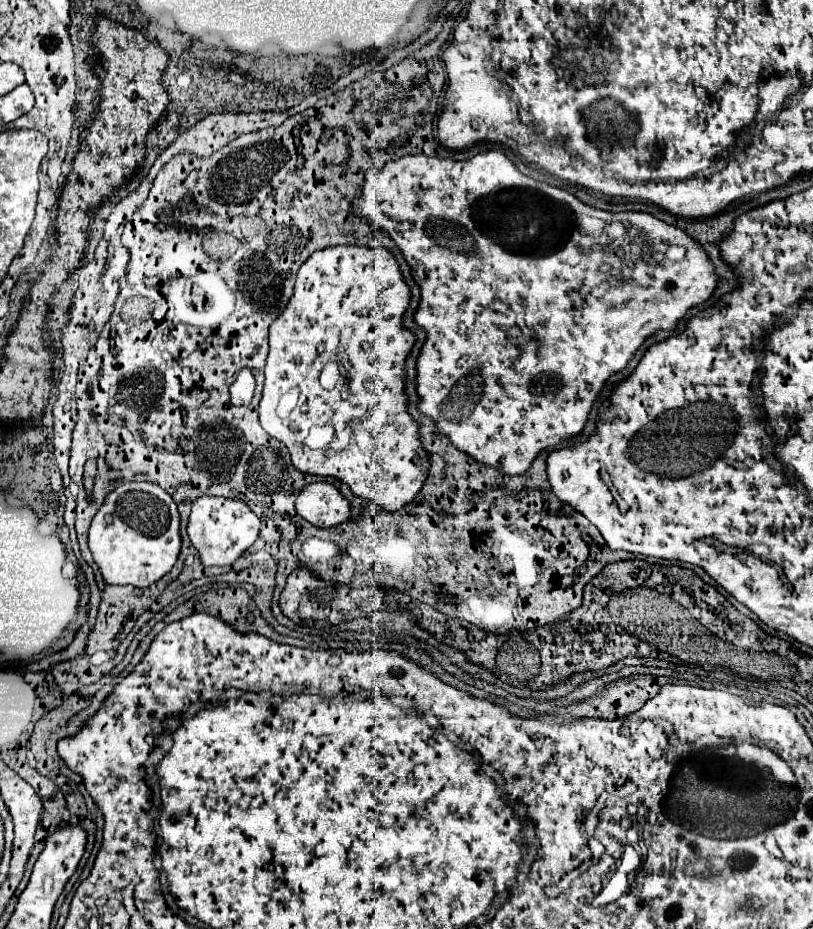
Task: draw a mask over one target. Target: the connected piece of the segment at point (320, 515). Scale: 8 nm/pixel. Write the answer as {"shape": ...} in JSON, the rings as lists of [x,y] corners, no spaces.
{"shape":[[[312,482],[296,498],[298,514],[316,528],[330,528],[351,516],[350,502],[330,482]]]}

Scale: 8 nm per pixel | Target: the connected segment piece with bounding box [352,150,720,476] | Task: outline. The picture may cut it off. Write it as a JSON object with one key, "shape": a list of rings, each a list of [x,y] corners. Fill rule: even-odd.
{"shape":[[[498,150],[480,152],[470,160],[450,160],[450,158],[432,158],[424,154],[414,154],[414,156],[410,154],[388,162],[380,170],[368,170],[360,186],[360,196],[356,196],[352,204],[352,214],[364,216],[370,220],[374,229],[388,232],[388,236],[402,250],[406,262],[410,264],[412,276],[420,286],[420,306],[414,312],[414,322],[426,330],[426,342],[416,360],[416,392],[420,396],[418,410],[428,418],[432,418],[436,422],[438,432],[448,436],[448,440],[460,452],[468,454],[480,464],[502,470],[508,476],[524,474],[544,448],[562,442],[562,432],[568,432],[568,428],[572,428],[570,432],[580,434],[586,426],[586,418],[592,408],[592,402],[604,388],[604,382],[612,374],[628,366],[628,362],[632,360],[632,356],[648,336],[652,336],[658,330],[676,330],[678,322],[686,316],[686,312],[692,306],[706,302],[720,282],[720,278],[714,272],[714,264],[710,262],[700,242],[694,240],[684,230],[680,230],[678,226],[666,224],[664,220],[648,212],[606,212],[600,208],[592,208],[562,188],[524,176]],[[498,326],[506,326],[508,332],[500,332]],[[508,336],[516,340],[516,344],[508,342]],[[520,361],[524,368],[518,368]]]}

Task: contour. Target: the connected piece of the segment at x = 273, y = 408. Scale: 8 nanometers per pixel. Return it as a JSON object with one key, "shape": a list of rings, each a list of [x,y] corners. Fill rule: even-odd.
{"shape":[[[330,246],[316,250],[298,270],[294,294],[288,300],[282,316],[276,318],[280,324],[270,324],[270,330],[274,330],[272,338],[284,336],[286,328],[286,336],[290,334],[294,338],[288,344],[284,338],[280,338],[282,342],[272,340],[264,368],[264,392],[258,408],[262,428],[272,438],[278,438],[288,446],[292,464],[298,470],[316,476],[330,474],[332,478],[344,480],[356,496],[374,500],[388,512],[412,502],[412,498],[420,492],[430,468],[428,452],[422,448],[418,438],[418,424],[410,414],[406,414],[402,364],[414,344],[414,336],[402,326],[402,314],[406,312],[408,302],[408,286],[402,280],[398,262],[386,248]],[[380,312],[386,314],[386,324],[382,318],[378,318]],[[294,320],[338,320],[338,330],[294,330]],[[282,324],[284,330],[276,330]],[[326,362],[336,362],[340,368],[350,366],[346,378],[348,396],[342,396],[340,386],[336,386],[332,392],[320,386],[320,372]]]}

